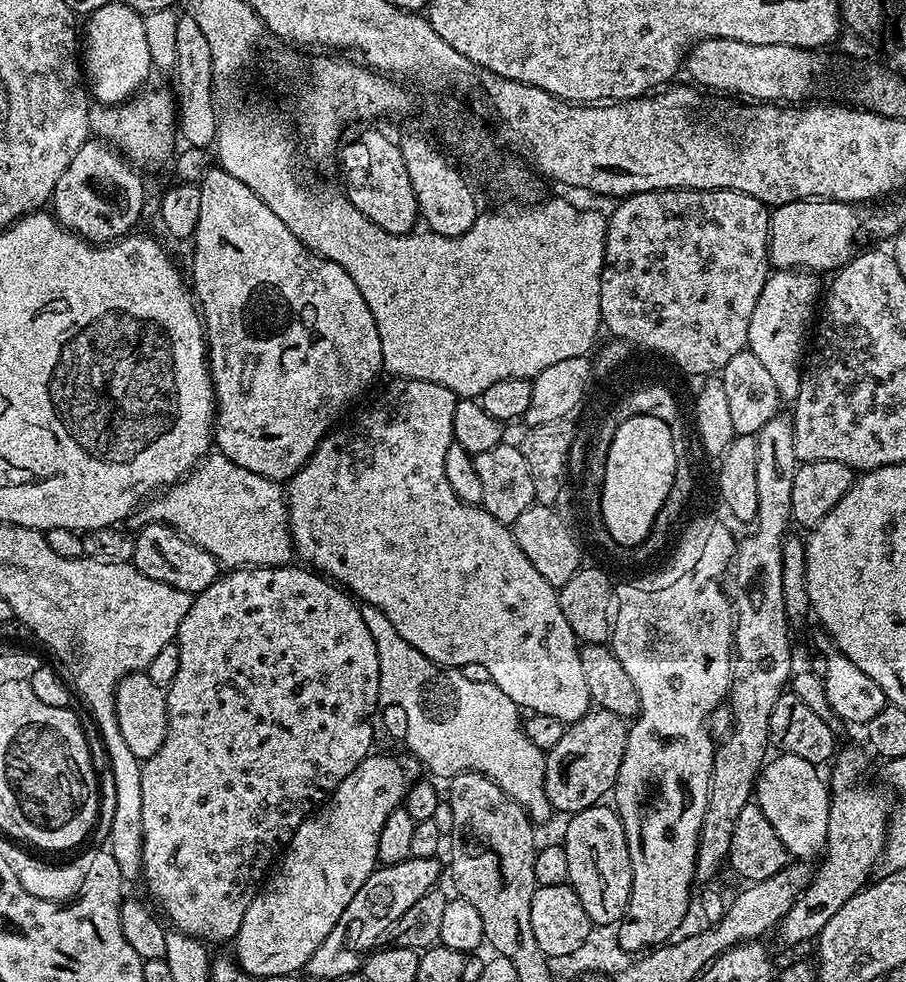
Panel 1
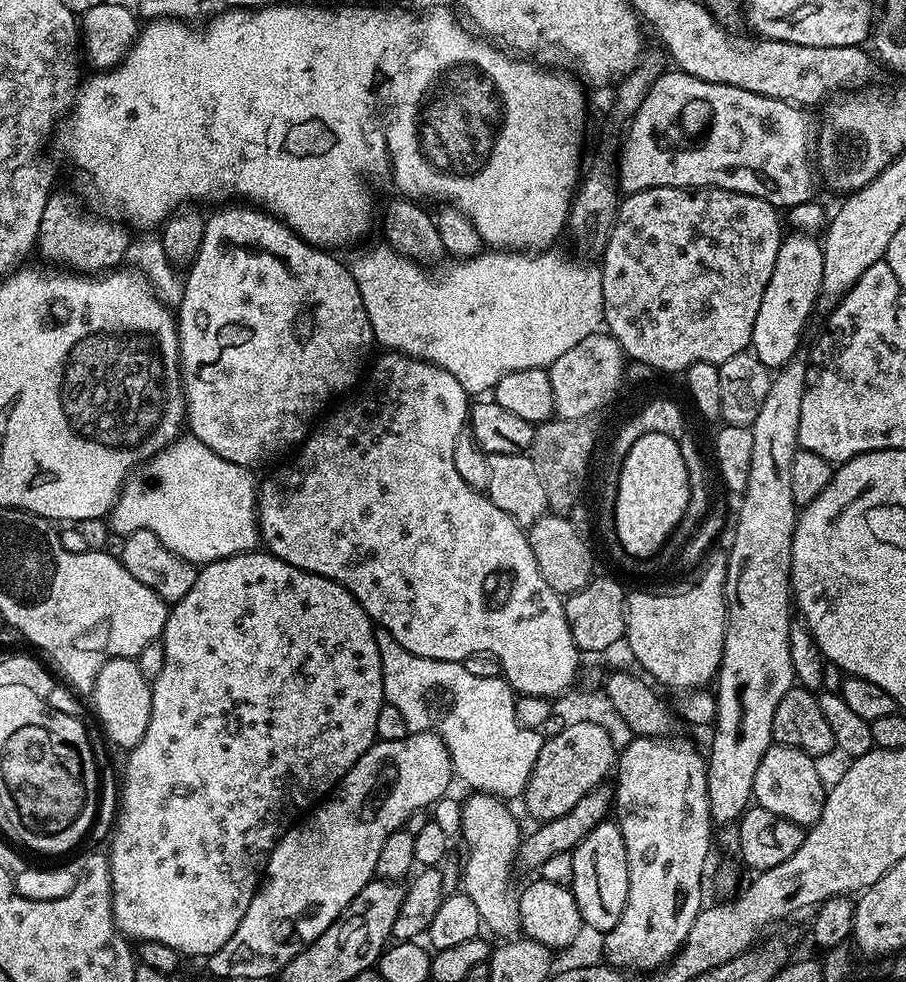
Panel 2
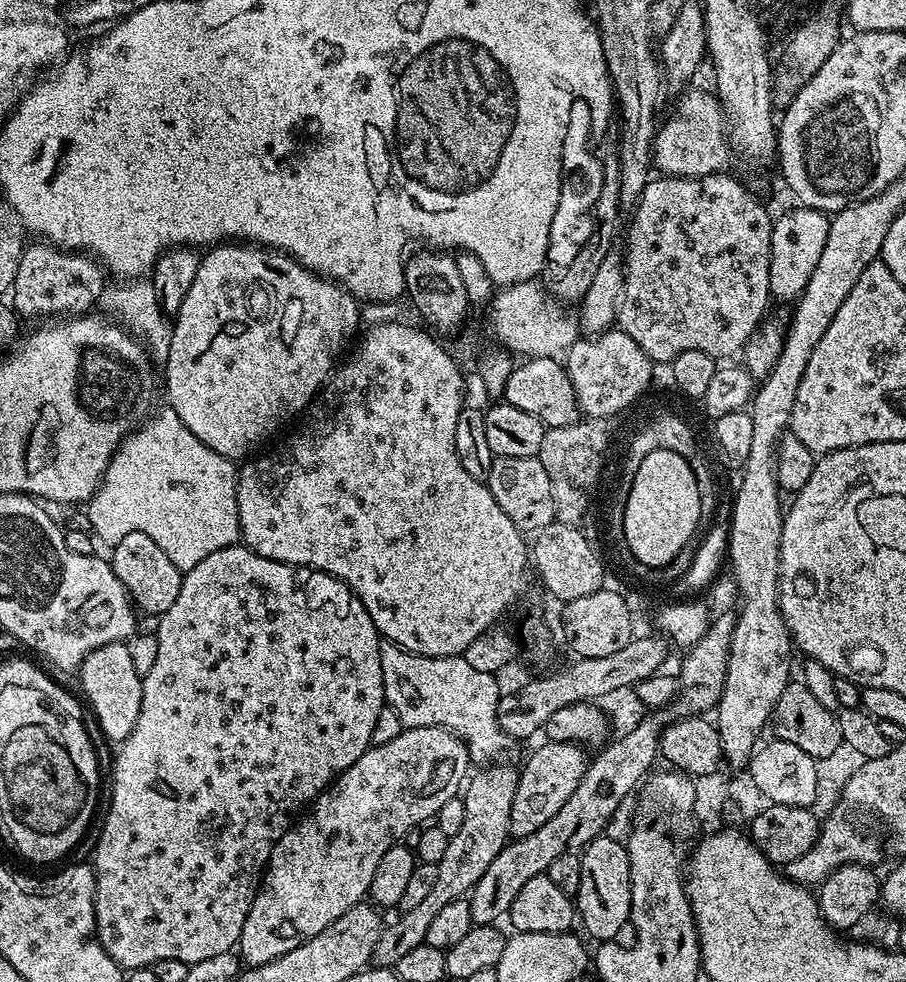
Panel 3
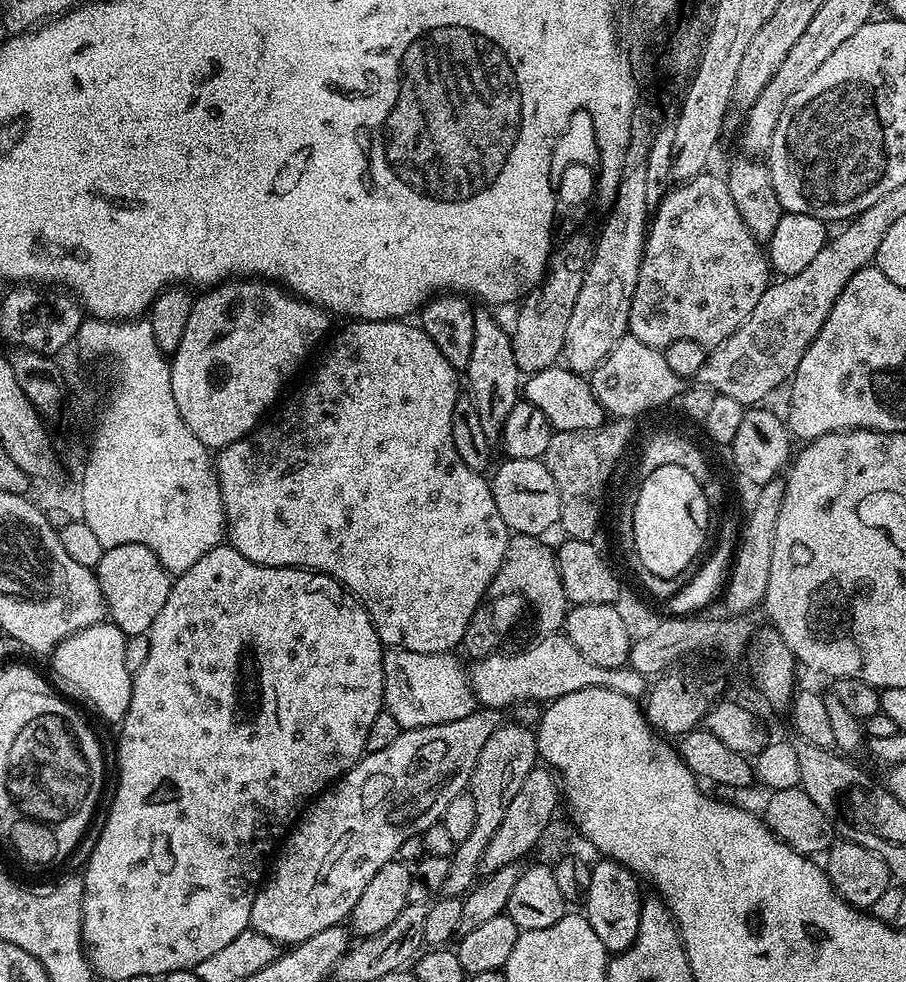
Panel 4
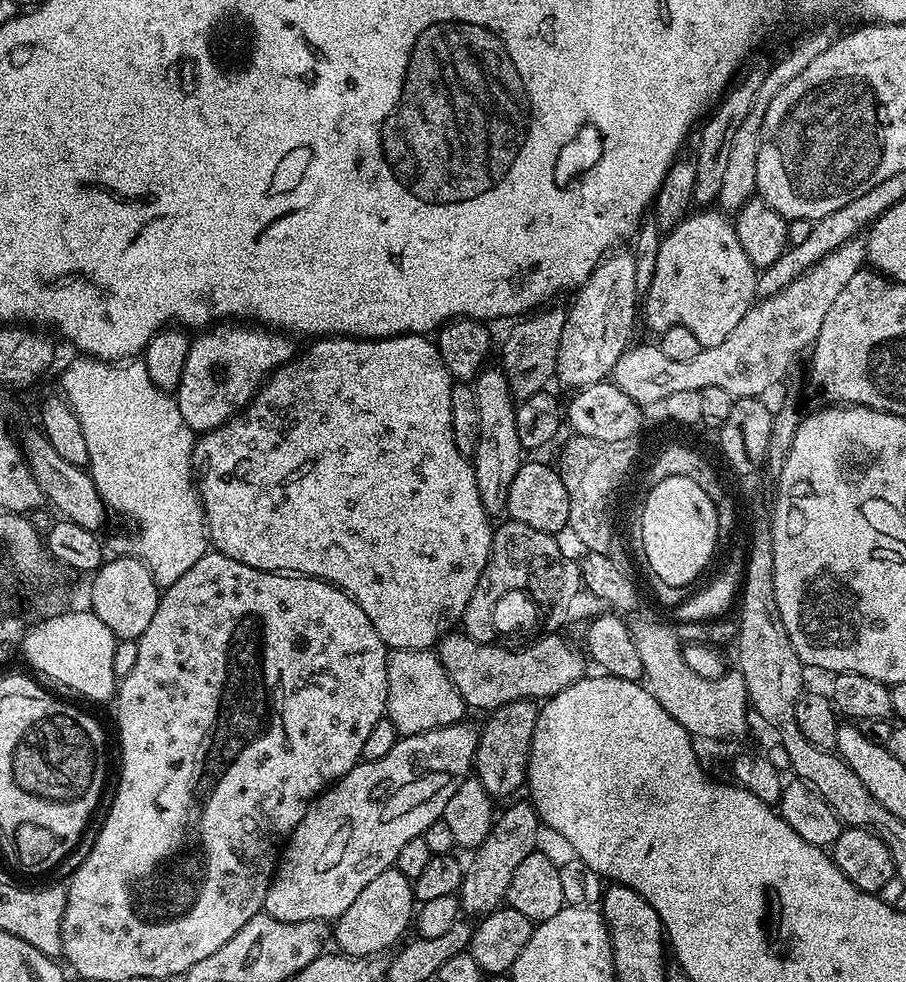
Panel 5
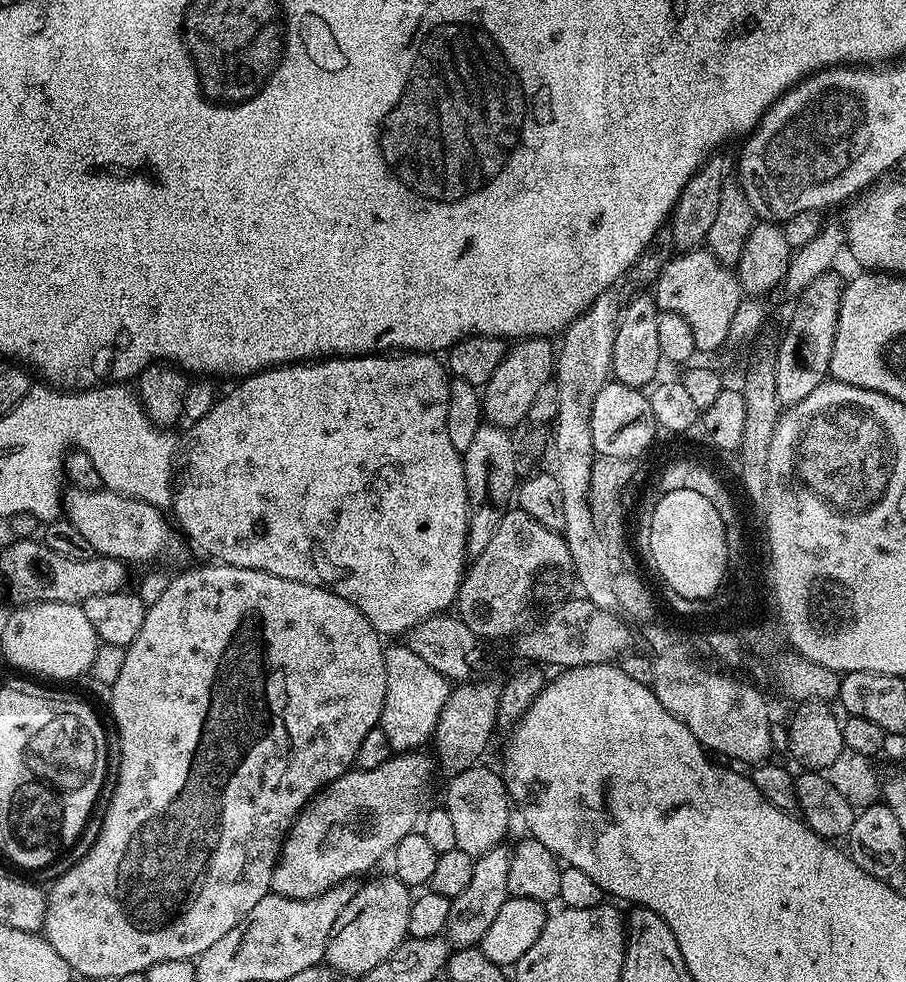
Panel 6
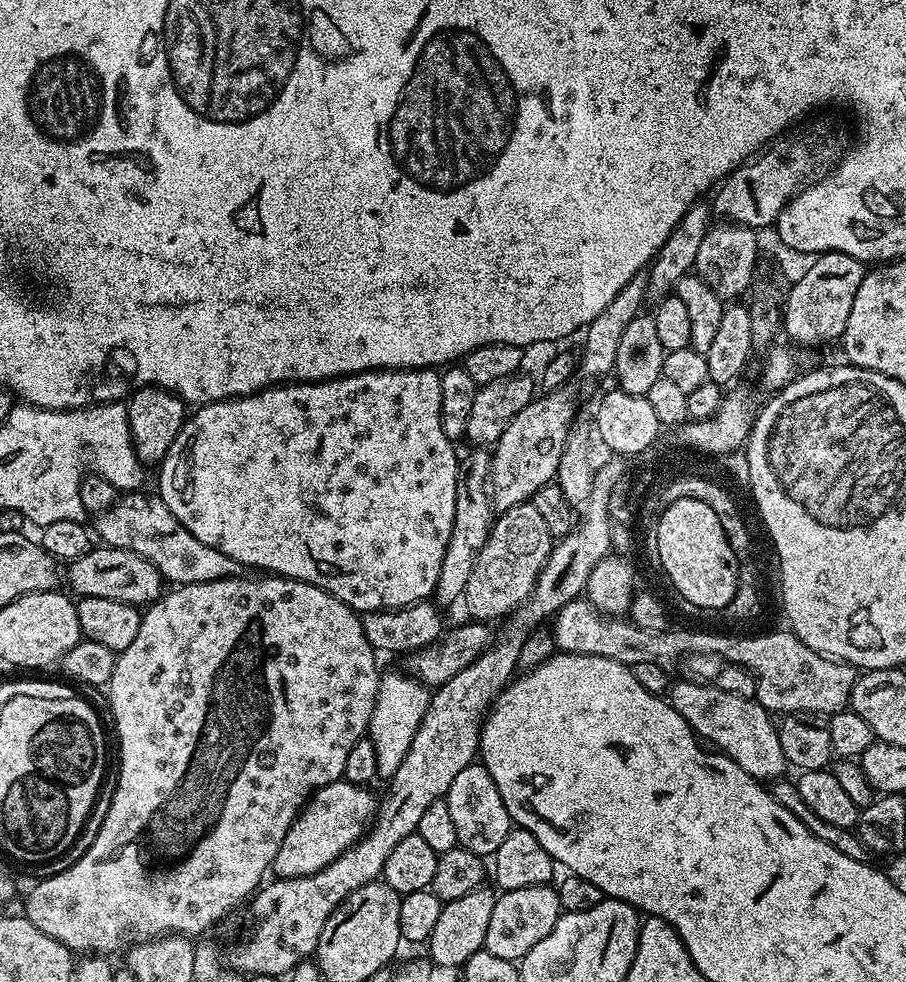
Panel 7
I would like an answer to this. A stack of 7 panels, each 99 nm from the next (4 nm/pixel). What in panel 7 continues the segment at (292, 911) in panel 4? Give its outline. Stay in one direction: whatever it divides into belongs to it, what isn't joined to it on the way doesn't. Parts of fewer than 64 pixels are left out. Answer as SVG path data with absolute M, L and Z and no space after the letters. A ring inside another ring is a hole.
M341 778L313 792L308 803L296 815L290 830L286 830L286 838L282 838L278 854L274 854L271 875L290 880L318 874L318 870L330 866L330 862L334 862L334 858L341 856L347 848L359 844L376 819L378 800L368 791L363 784L351 784Z

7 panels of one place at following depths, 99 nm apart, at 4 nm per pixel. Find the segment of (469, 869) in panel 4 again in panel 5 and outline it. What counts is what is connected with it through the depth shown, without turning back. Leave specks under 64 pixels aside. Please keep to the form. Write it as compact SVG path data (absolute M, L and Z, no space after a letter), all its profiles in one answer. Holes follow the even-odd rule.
M515 700L493 709L484 728L473 760L474 774L493 799L500 800L523 787L527 779L528 752L532 748L534 726L537 725L539 705L532 700Z

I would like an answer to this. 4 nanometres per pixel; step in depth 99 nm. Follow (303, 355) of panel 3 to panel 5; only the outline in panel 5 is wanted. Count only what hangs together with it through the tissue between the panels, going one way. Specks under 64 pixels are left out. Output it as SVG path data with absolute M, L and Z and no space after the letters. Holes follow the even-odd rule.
M224 328L221 332L208 330L191 341L186 354L186 362L182 370L180 385L175 390L174 399L186 426L190 426L193 434L203 434L222 426L231 416L242 411L252 401L261 384L272 375L276 369L288 363L297 355L298 348L291 344L287 335L276 330L260 330L251 332L248 328Z

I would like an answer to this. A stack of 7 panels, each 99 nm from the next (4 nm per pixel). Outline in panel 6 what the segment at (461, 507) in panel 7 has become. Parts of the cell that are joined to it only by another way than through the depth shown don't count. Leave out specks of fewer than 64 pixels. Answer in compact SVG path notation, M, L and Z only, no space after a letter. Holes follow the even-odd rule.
M482 422L478 426L474 438L468 449L462 453L464 461L464 477L466 478L466 498L468 499L468 555L475 558L482 554L482 550L490 543L490 538L496 533L498 526L508 510L513 507L514 493L518 487L516 476L516 444L512 441L513 433L496 424Z

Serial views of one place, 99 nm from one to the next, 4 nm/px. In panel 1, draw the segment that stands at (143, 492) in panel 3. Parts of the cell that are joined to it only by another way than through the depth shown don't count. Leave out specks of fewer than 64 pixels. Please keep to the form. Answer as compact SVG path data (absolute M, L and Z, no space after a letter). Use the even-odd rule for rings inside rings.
M219 454L209 455L183 480L165 487L159 495L149 499L143 505L143 512L145 521L153 524L168 524L175 532L181 532L190 542L206 550L228 570L278 568L291 565L294 560L292 535L288 529L288 502L285 489L277 481L262 478L262 474L254 474L254 470L246 470L246 466L238 466L230 462L230 458Z

